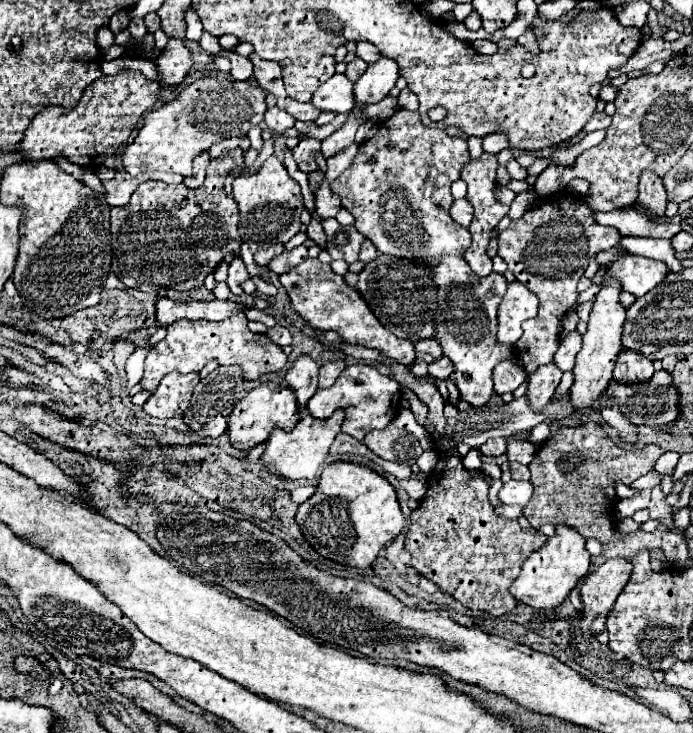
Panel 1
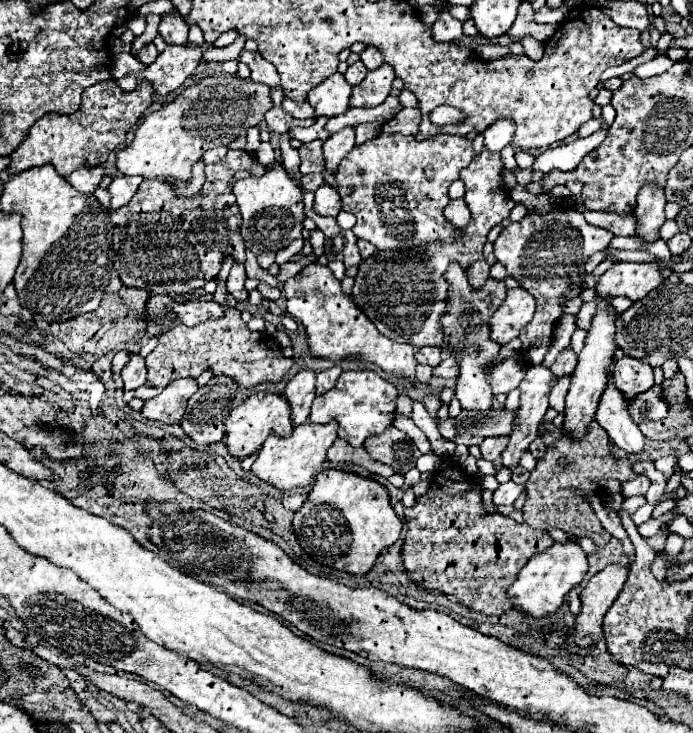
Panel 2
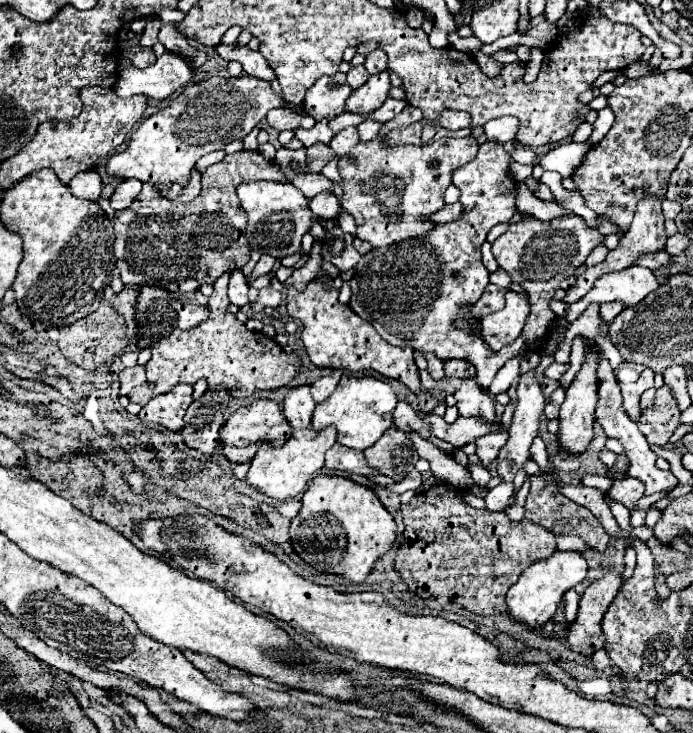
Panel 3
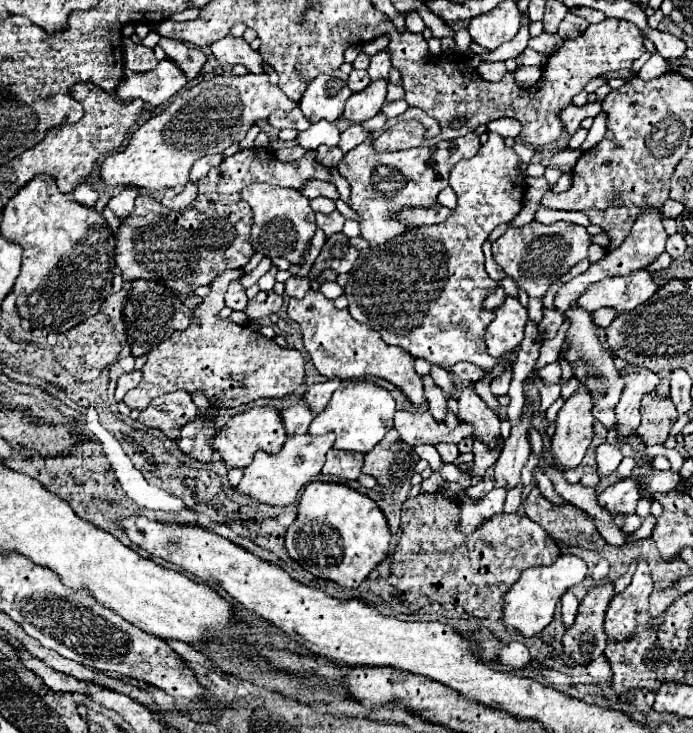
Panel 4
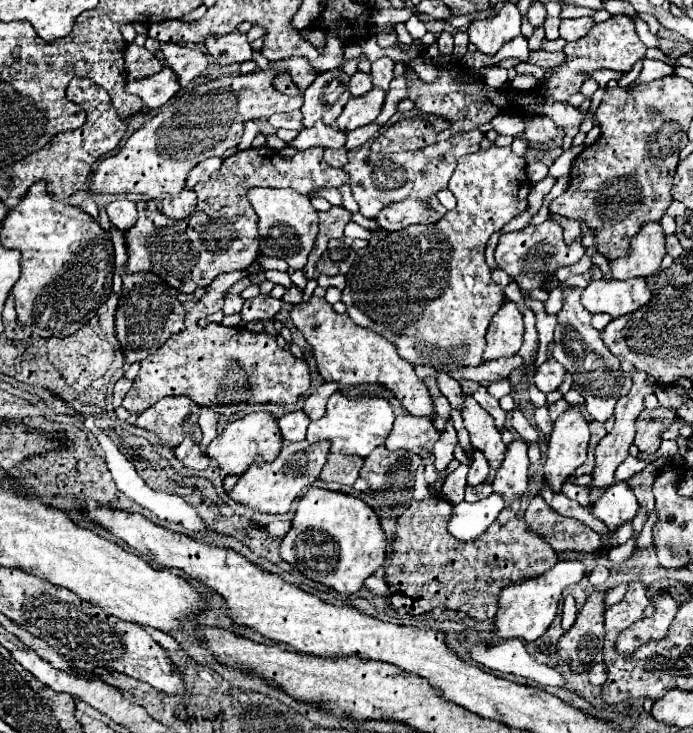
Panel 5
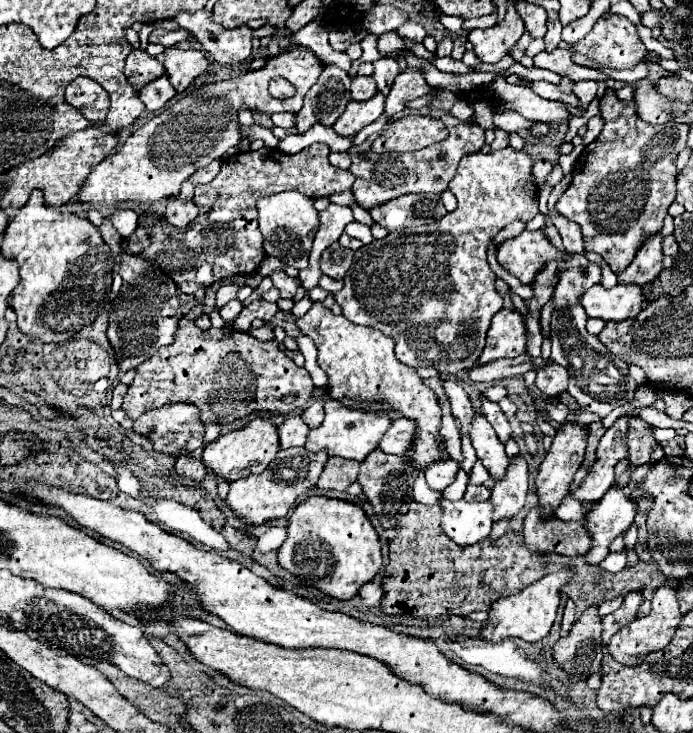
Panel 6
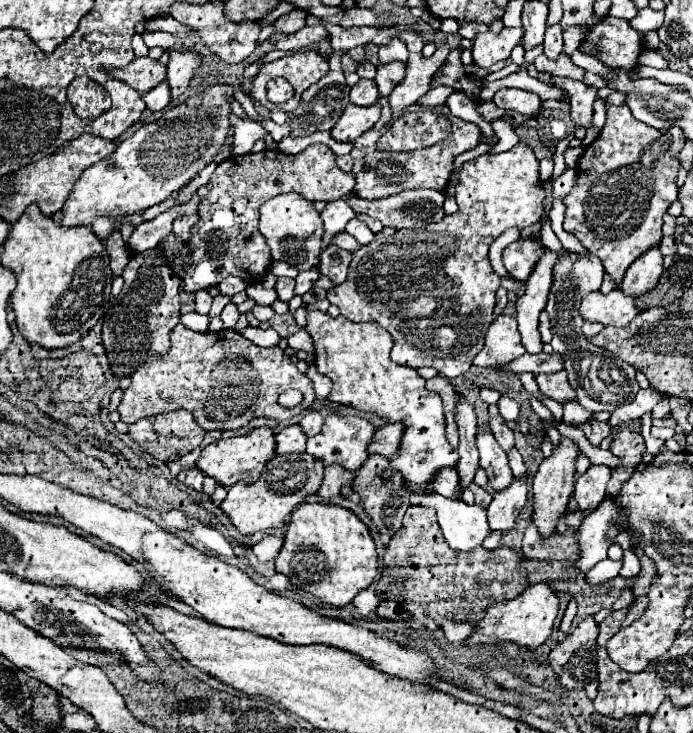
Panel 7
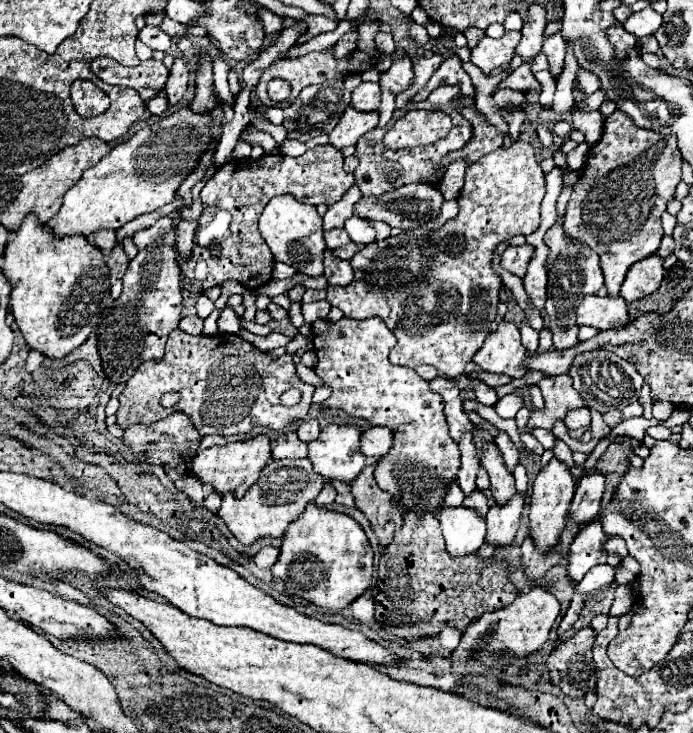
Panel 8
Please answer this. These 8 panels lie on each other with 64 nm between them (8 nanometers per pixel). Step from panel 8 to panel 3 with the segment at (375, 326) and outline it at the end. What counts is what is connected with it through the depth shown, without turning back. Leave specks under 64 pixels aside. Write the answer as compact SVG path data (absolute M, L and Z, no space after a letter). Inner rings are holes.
M318 274L312 282L308 282L304 292L298 292L292 286L288 288L286 308L288 314L294 320L300 320L304 326L302 342L306 346L312 364L322 368L342 368L352 372L378 370L386 378L396 378L404 382L412 392L418 392L422 386L418 378L418 368L414 364L414 350L408 346L398 348L388 344L384 338L380 338L380 334L372 328L372 324L368 324L364 318L352 312L348 304L340 304L338 294L340 292L332 288L332 278L326 274Z

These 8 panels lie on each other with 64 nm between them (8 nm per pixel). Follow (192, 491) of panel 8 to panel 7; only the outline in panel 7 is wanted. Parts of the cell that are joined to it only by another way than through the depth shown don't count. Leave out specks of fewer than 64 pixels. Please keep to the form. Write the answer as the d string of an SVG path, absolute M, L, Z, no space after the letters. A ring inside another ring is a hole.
M196 466L194 468L186 468L186 470L180 470L180 474L176 478L178 478L178 482L182 482L182 484L194 488L194 490L202 490L204 474L202 474L200 468L196 470Z

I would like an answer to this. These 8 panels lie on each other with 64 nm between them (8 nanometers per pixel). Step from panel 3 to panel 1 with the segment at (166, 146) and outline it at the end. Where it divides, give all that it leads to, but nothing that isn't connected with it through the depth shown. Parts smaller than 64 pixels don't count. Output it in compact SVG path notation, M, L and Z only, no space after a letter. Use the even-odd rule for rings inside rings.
M202 78L188 84L176 100L162 104L144 116L144 126L140 128L136 140L124 148L124 170L132 176L140 172L176 172L182 176L192 174L192 160L196 154L208 150L212 144L224 136L240 136L252 126L264 120L266 112L266 92L248 82Z

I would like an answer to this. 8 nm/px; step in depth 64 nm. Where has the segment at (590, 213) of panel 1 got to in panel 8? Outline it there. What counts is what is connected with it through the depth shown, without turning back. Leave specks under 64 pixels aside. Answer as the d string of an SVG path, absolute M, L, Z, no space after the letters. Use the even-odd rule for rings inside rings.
M530 244L508 246L508 248L504 250L504 254L502 254L502 266L504 266L508 272L524 278L526 268L528 268L532 256L534 256L534 246L530 246Z

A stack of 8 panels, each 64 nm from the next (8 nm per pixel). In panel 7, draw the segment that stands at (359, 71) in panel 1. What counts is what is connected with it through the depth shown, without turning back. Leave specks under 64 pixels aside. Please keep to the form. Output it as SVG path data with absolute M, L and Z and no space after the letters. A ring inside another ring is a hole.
M360 80L350 90L350 102L356 106L370 106L378 100L378 88L374 80Z

